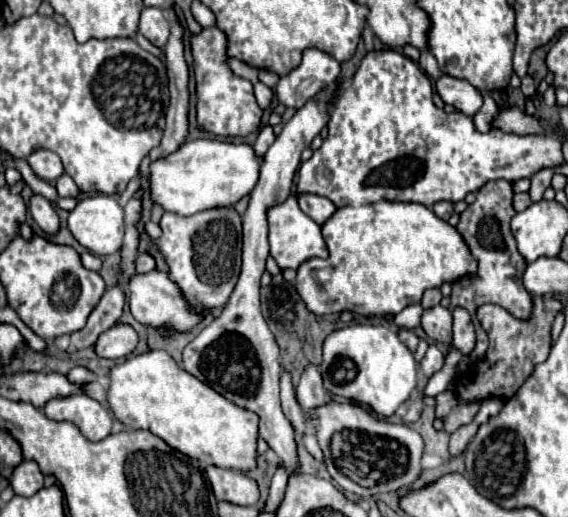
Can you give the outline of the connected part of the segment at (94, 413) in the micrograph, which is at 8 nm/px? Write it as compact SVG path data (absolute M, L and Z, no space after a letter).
M86 394L52 398L44 406L44 414L50 420L64 420L76 424L80 432L92 442L106 438L112 428L112 416L108 414L108 410Z

